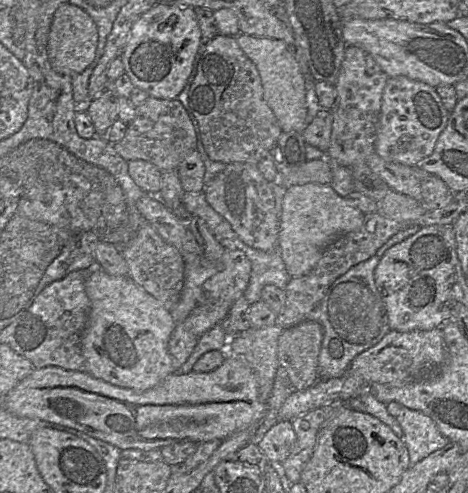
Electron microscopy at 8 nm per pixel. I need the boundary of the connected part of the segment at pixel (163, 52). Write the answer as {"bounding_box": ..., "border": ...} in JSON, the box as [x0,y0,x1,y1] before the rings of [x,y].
{"bounding_box":[121,1,201,100],"border":[[[159,1],[133,24],[121,58],[134,87],[154,98],[173,100],[184,88],[201,46],[201,30],[195,9]]]}

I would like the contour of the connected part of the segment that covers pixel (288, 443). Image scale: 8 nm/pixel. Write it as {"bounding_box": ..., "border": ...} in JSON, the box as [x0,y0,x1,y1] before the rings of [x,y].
{"bounding_box":[258,421,296,463],"border":[[[278,421],[263,436],[258,448],[269,462],[282,463],[292,452],[296,433],[291,421]]]}

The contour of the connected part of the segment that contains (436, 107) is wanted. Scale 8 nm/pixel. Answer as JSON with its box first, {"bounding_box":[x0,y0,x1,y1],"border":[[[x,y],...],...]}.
{"bounding_box":[374,76,449,166],"border":[[[406,76],[389,77],[382,95],[374,151],[386,161],[415,166],[433,152],[449,115],[436,88]]]}

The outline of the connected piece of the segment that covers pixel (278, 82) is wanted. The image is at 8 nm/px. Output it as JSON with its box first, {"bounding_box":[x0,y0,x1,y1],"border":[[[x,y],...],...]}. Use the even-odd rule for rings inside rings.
{"bounding_box":[233,33,307,133],"border":[[[240,33],[240,34],[238,34],[238,36],[233,36],[233,37],[237,37],[238,45],[244,51],[244,53],[249,57],[249,59],[255,64],[255,66],[259,72],[260,78],[261,78],[263,91],[264,91],[264,99],[265,99],[266,103],[268,104],[268,106],[271,108],[275,117],[277,118],[277,121],[278,121],[279,126],[281,127],[282,131],[284,131],[284,132],[298,131],[298,132],[302,133],[304,128],[306,127],[305,126],[305,118],[307,115],[307,104],[306,104],[306,97],[305,97],[305,79],[301,73],[298,62],[290,53],[286,43],[282,40],[265,38],[265,37],[256,37],[256,36],[244,34],[244,33]]]}

